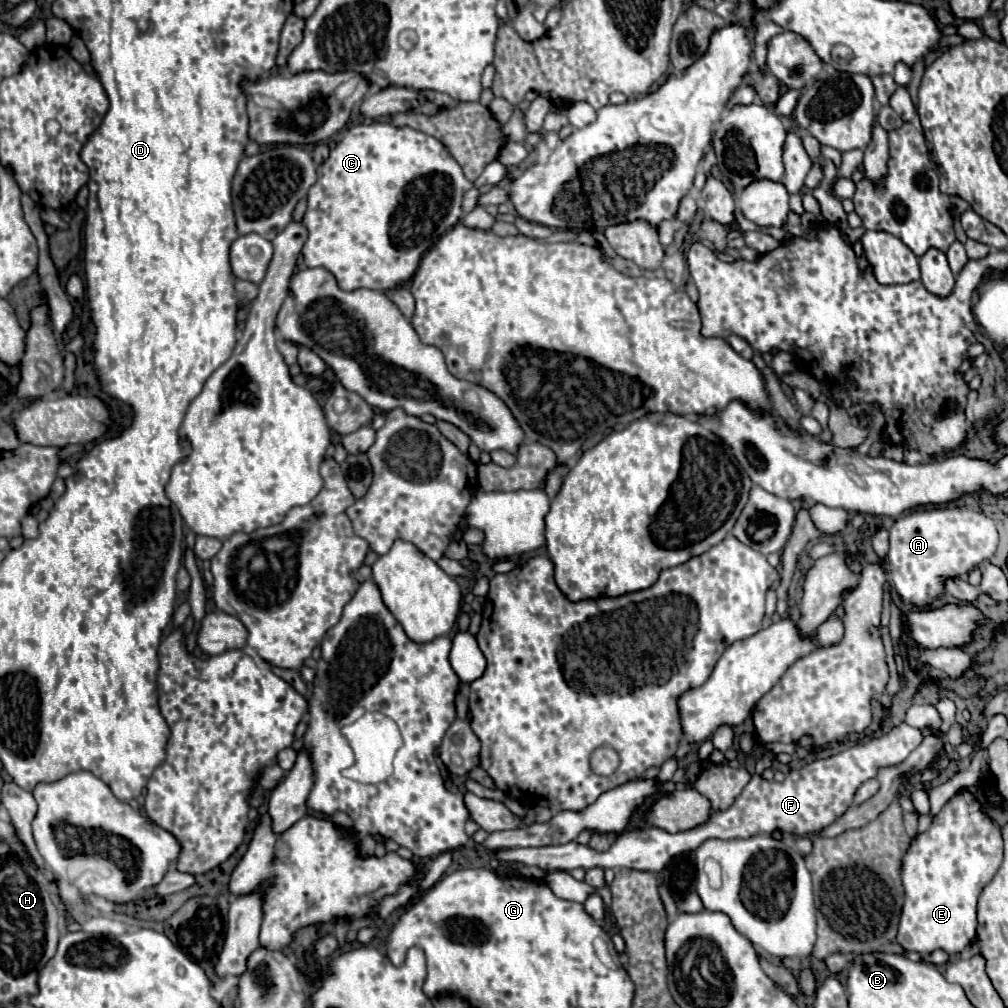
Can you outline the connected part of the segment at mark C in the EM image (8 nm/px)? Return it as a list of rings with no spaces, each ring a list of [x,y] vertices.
[[[370,123],[370,125],[354,125],[346,131],[346,135],[340,139],[340,143],[330,151],[328,159],[318,165],[318,181],[308,189],[308,209],[304,213],[304,227],[308,229],[308,239],[304,243],[302,249],[302,257],[306,267],[324,267],[328,269],[340,289],[344,291],[352,291],[352,289],[376,289],[376,291],[388,291],[388,289],[396,289],[396,285],[404,285],[414,271],[418,269],[418,263],[422,259],[422,255],[448,231],[452,229],[460,219],[462,219],[462,197],[464,193],[472,189],[472,183],[464,177],[462,167],[458,165],[458,161],[448,153],[448,149],[434,137],[410,129],[410,127],[394,127],[390,123]]]

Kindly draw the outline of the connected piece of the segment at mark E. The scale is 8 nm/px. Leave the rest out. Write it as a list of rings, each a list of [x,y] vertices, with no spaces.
[[[968,791],[954,795],[942,811],[934,817],[930,829],[912,839],[908,853],[902,863],[902,883],[904,883],[904,907],[898,927],[896,941],[904,951],[916,951],[920,955],[930,955],[936,949],[946,951],[948,955],[960,953],[976,937],[976,901],[996,875],[996,869],[1002,863],[1002,835],[1000,829],[988,819],[982,811],[982,805]]]

